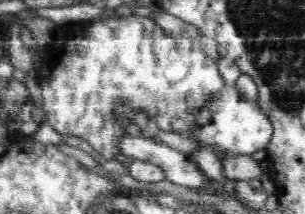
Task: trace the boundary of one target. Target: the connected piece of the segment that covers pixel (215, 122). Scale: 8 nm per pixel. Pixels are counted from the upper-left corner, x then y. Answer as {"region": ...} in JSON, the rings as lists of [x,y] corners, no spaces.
{"region":[[[225,85],[203,108],[199,117],[199,129],[193,139],[198,139],[201,146],[212,150],[213,145],[222,147],[224,155],[230,151],[232,155],[253,155],[264,149],[272,138],[273,128],[271,119],[255,101],[245,99],[234,85]]]}

